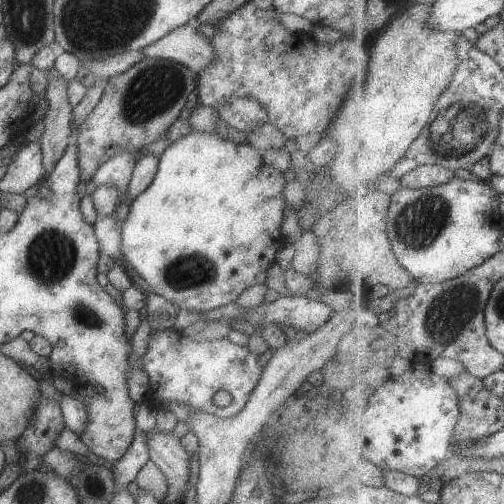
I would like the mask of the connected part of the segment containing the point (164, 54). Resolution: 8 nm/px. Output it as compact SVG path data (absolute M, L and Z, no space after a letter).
M195 23L172 30L141 52L147 58L171 59L186 66L195 75L200 74L216 58L209 37L197 30Z

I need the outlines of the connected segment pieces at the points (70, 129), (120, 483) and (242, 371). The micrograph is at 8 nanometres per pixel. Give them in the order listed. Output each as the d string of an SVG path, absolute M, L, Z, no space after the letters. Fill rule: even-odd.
M53 68L46 73L48 87L48 111L42 118L44 134L40 138L42 152L42 166L46 176L54 170L58 160L62 158L70 139L74 134L73 107L68 101L67 84L60 74Z
M138 431L126 454L112 464L112 473L118 488L127 488L130 482L136 481L140 470L150 461L146 432Z
M172 329L153 331L151 334L148 342L148 352L140 358L140 366L150 380L149 390L157 396L160 403L178 402L188 405L192 409L198 408L204 410L207 414L224 419L238 416L238 412L246 407L263 374L264 367L260 362L260 354L252 353L247 345L233 344L227 337L222 338L222 340L213 338L210 341L193 340ZM220 390L225 390L232 396L232 403L224 406L224 408L216 406L213 402L213 396Z

